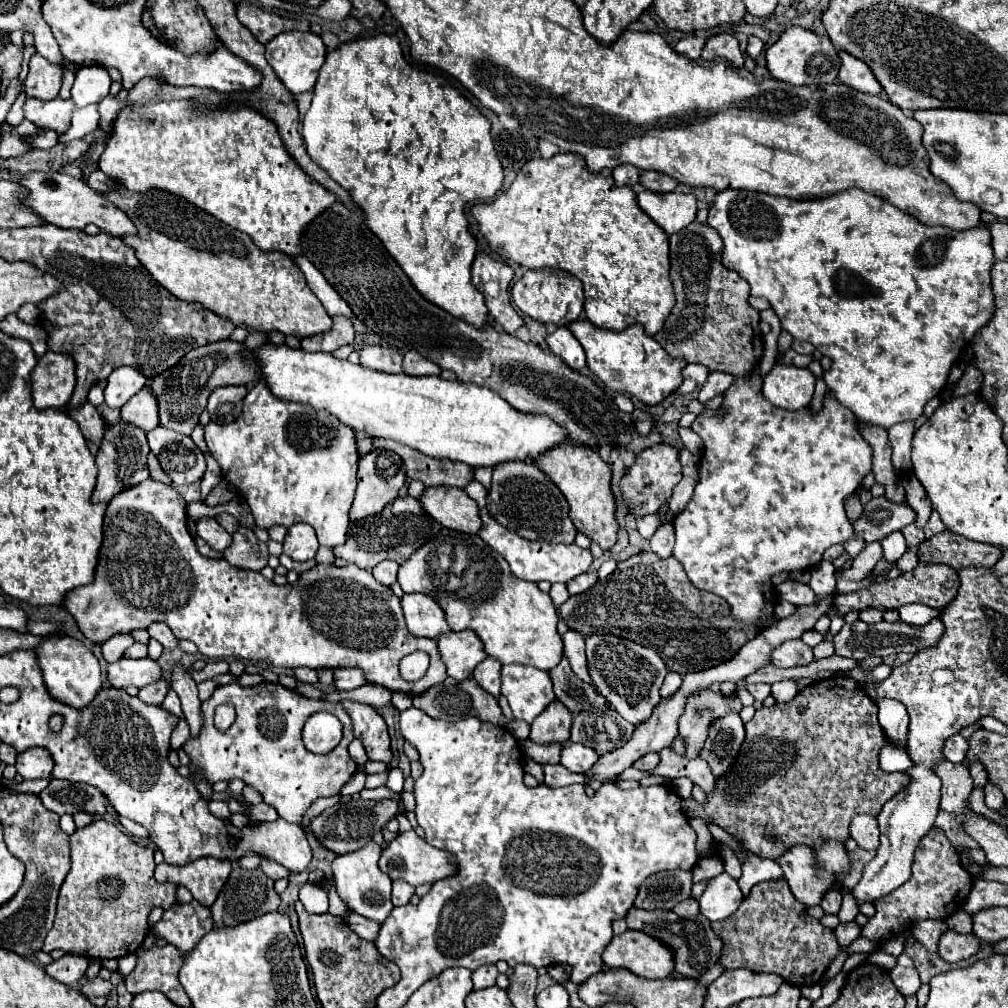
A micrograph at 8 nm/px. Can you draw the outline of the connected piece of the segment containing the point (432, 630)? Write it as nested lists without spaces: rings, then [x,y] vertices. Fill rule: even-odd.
[[[422,593],[404,595],[400,603],[404,609],[408,631],[414,637],[438,639],[442,633],[452,631],[450,625],[446,625],[446,615],[432,597]]]

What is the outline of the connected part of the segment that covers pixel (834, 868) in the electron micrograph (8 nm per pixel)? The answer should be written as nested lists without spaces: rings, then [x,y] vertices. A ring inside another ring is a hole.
[[[830,841],[830,843],[822,845],[820,849],[814,849],[814,851],[816,851],[820,867],[830,871],[832,875],[838,875],[838,873],[848,869],[848,855],[846,855],[846,849],[840,843]]]

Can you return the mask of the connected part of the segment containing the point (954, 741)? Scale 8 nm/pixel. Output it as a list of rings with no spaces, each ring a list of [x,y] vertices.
[[[952,735],[946,741],[946,759],[954,761],[954,763],[964,763],[964,755],[968,751],[968,743],[964,737],[960,735]]]

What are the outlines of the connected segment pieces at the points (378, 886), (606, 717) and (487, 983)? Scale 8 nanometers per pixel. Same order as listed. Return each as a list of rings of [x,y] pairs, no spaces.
[[[376,843],[364,845],[360,851],[352,851],[346,855],[338,855],[332,863],[332,873],[336,881],[336,889],[340,899],[346,903],[350,911],[356,911],[358,915],[372,919],[376,923],[384,923],[386,917],[392,913],[394,905],[390,901],[390,891],[392,891],[392,881],[386,873],[380,871],[378,859],[380,859],[382,847]]]
[[[582,711],[574,717],[570,741],[592,745],[598,753],[606,753],[624,745],[634,731],[632,723],[626,723],[616,711]]]
[[[482,965],[480,969],[476,969],[472,973],[472,981],[474,981],[474,989],[486,989],[486,987],[492,987],[496,985],[496,975],[498,975],[498,969],[496,965]]]

